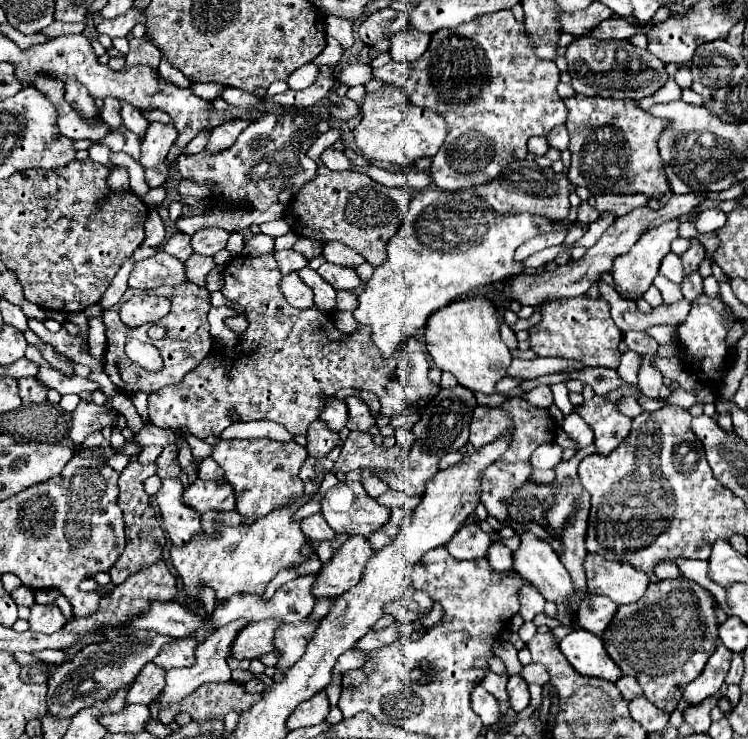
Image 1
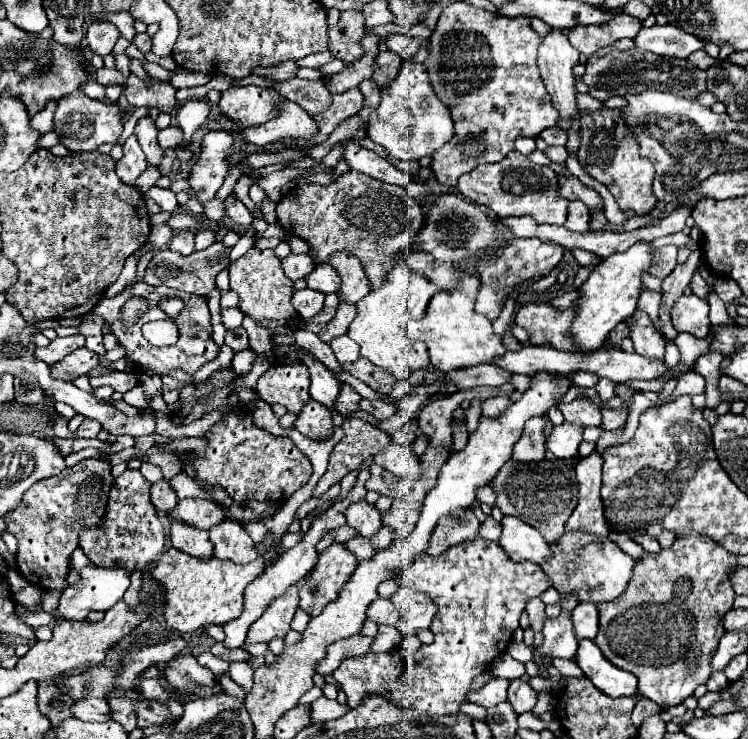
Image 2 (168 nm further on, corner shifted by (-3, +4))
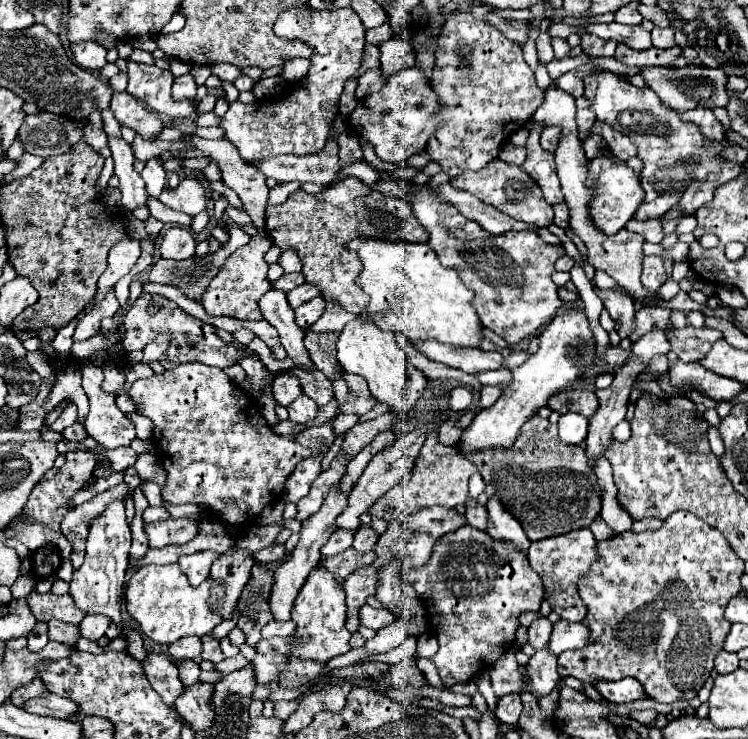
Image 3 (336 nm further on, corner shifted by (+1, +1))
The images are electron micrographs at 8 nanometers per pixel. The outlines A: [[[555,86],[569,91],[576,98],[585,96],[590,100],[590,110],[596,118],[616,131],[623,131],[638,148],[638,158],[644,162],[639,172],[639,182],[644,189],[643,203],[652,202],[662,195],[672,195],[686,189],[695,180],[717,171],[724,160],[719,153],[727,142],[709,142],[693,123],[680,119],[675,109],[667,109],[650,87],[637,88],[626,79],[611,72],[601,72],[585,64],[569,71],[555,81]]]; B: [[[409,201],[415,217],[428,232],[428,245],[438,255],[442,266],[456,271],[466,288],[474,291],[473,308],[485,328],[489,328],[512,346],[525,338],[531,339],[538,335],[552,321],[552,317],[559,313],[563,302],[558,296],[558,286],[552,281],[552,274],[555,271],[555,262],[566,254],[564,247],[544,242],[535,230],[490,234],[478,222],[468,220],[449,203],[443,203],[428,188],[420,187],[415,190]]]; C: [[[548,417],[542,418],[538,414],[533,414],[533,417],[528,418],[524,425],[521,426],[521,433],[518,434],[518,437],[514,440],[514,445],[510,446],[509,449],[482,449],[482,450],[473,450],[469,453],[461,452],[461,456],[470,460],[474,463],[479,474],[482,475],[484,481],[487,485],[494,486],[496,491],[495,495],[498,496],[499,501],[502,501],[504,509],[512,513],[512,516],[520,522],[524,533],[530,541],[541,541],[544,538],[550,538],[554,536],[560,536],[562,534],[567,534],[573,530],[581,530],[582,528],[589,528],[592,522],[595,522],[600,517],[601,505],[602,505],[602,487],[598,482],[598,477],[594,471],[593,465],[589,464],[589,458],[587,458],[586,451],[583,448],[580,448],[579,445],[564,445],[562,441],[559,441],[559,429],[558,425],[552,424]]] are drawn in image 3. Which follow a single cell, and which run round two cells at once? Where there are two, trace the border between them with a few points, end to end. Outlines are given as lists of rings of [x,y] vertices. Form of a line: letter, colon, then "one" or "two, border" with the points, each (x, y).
A: two, border (596, 68), (587, 72), (581, 78), (583, 95)
B: one
C: one

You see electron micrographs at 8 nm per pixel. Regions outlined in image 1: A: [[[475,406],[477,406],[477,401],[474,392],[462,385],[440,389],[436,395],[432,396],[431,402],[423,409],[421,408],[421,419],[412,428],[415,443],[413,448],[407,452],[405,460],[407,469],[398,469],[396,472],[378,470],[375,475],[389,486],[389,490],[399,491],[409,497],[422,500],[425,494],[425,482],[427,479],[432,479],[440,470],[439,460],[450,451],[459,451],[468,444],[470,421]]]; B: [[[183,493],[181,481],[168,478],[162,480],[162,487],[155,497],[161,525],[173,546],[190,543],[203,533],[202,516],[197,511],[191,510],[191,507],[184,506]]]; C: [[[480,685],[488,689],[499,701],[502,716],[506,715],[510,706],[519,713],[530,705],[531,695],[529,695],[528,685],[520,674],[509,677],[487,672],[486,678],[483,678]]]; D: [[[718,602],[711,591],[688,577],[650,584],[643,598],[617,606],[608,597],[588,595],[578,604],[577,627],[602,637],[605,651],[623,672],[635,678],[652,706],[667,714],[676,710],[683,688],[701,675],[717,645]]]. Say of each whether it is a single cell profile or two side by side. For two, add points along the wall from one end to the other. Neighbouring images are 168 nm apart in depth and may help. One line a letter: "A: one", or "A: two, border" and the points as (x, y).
A: one
B: one
C: two, border (508, 676), (505, 690), (510, 705)
D: two, border (617, 606), (607, 626), (602, 631), (602, 636)

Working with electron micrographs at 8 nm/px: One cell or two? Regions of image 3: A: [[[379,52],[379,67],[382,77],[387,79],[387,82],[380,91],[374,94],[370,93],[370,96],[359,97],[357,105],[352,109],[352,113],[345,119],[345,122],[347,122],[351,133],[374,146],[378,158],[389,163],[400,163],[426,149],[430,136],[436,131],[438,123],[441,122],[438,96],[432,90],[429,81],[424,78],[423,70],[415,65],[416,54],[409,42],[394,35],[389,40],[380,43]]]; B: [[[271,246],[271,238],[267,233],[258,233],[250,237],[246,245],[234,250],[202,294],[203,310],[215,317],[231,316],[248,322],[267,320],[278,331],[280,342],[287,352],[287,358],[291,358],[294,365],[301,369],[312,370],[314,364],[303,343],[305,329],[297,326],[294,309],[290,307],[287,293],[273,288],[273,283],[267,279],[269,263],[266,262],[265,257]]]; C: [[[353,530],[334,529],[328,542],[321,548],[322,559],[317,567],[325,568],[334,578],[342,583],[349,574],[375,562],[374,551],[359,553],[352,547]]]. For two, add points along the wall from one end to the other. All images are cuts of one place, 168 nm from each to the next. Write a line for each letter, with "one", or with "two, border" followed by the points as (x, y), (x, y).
A: two, border (415, 65), (399, 70), (387, 79)
B: two, border (272, 286), (257, 302), (263, 318)
C: two, border (351, 547), (340, 553), (322, 557)

